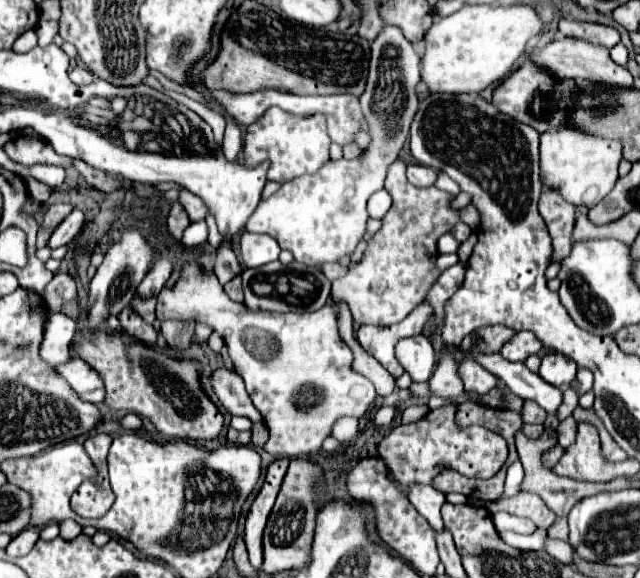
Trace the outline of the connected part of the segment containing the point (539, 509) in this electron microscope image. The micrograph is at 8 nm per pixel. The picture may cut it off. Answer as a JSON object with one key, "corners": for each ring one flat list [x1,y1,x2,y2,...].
{"corners":[[503,495,497,501,485,503,485,509,491,513,507,511,507,513,517,515,517,517,527,517,537,527,543,527,543,529,547,529,555,521,553,511,549,511,549,507,541,499,537,499,537,495,515,495,515,497]]}

